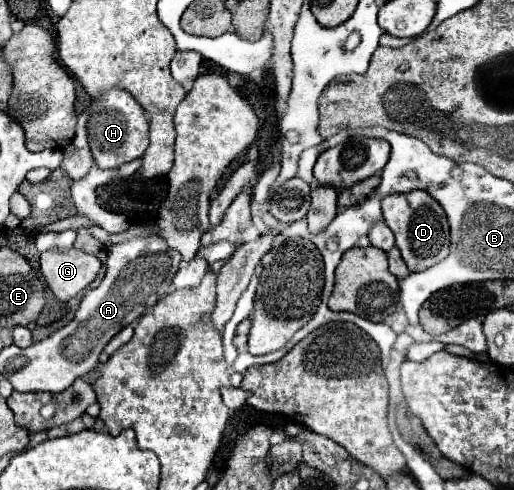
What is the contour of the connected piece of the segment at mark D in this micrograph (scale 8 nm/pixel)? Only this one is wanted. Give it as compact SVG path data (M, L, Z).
M414 189L408 193L394 193L382 199L382 213L386 225L396 235L396 245L402 253L410 271L424 271L448 255L450 245L450 227L446 213L438 201L434 201L426 191Z

